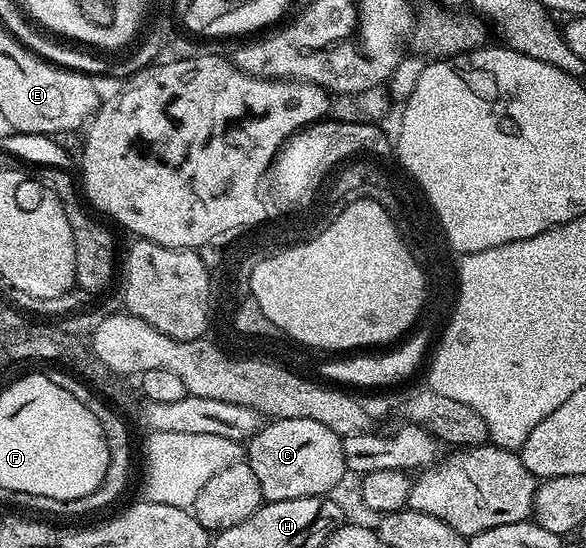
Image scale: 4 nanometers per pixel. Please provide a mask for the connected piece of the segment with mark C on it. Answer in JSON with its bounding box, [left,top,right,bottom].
[248,419,348,501]

